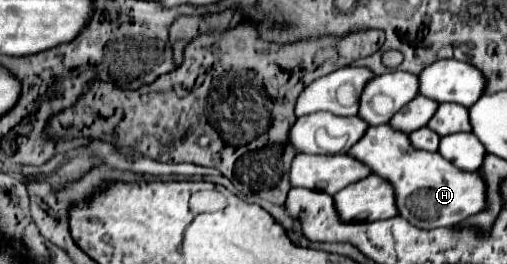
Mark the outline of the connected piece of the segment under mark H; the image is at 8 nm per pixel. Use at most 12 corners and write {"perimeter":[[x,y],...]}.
{"perimeter":[[388,124],[346,154],[392,184],[416,228],[460,224],[486,204],[480,174],[412,148]]}

